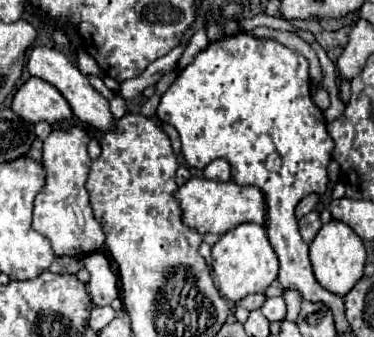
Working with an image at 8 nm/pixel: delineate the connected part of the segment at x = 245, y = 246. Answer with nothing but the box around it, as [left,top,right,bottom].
[211,224,279,302]

